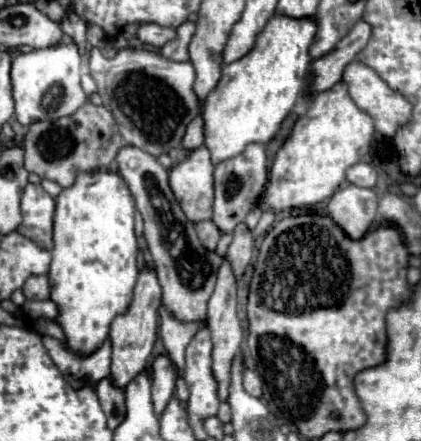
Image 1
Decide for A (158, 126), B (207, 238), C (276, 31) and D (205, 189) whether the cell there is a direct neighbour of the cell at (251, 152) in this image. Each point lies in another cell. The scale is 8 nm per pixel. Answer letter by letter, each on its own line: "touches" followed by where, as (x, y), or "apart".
A: apart
B: touches (216, 226)
C: touches (240, 152)
D: touches (213, 192)

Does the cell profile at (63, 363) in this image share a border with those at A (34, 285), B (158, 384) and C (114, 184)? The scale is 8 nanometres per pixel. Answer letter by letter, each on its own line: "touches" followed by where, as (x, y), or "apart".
A: apart
B: apart
C: touches (82, 354)

